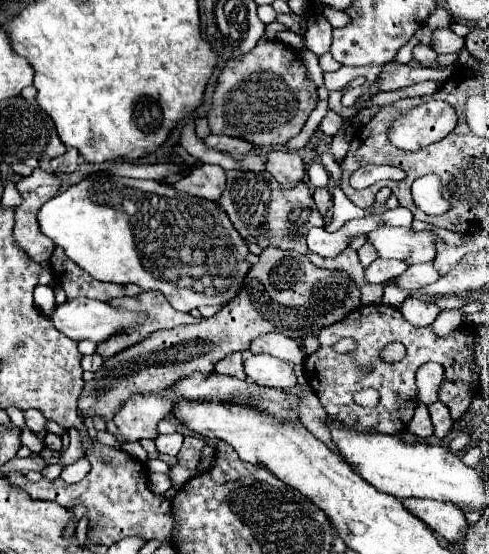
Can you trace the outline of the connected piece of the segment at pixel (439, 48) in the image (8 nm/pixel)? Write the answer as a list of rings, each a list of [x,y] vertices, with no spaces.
[[[449,28],[447,30],[435,30],[433,38],[431,38],[431,48],[437,54],[451,54],[451,52],[459,52],[465,46],[465,40],[455,36]]]

